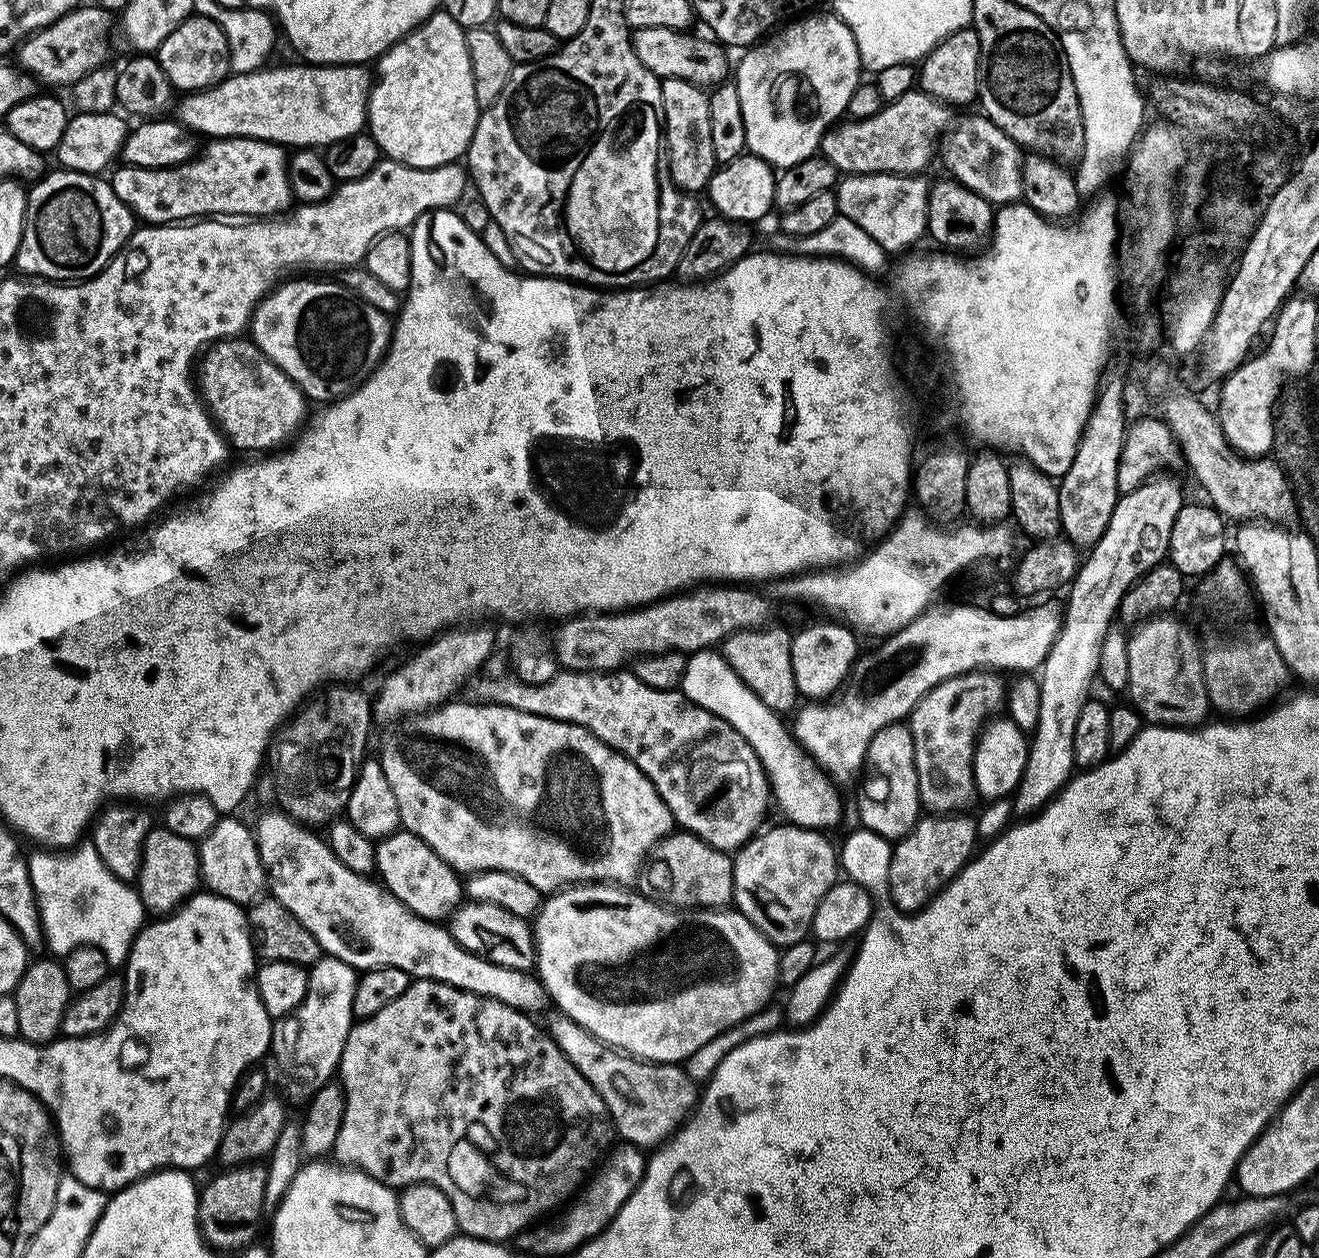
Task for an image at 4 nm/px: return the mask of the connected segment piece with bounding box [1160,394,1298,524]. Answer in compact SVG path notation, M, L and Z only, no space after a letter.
M1174 394L1163 402L1160 414L1175 435L1185 465L1190 466L1197 482L1206 492L1207 501L1225 519L1232 518L1236 520L1235 522L1282 524L1288 522L1291 516L1297 515L1296 498L1292 495L1291 481L1285 469L1271 457L1245 458L1235 451L1223 434L1217 415L1211 409L1209 411L1198 399L1188 394Z

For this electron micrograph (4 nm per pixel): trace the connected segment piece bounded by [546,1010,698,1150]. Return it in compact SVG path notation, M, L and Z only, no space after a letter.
M552 1010L549 1014L546 1031L558 1050L566 1054L574 1070L578 1070L578 1074L598 1090L621 1141L641 1150L655 1149L692 1115L698 1103L698 1084L689 1078L680 1064L653 1064L629 1056L611 1044L603 1044L559 1010Z

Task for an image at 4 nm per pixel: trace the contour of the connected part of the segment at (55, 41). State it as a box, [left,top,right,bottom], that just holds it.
[19,6,114,86]

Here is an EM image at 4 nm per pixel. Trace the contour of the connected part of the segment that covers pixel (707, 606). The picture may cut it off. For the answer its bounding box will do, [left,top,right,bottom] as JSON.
[554,586,773,672]

